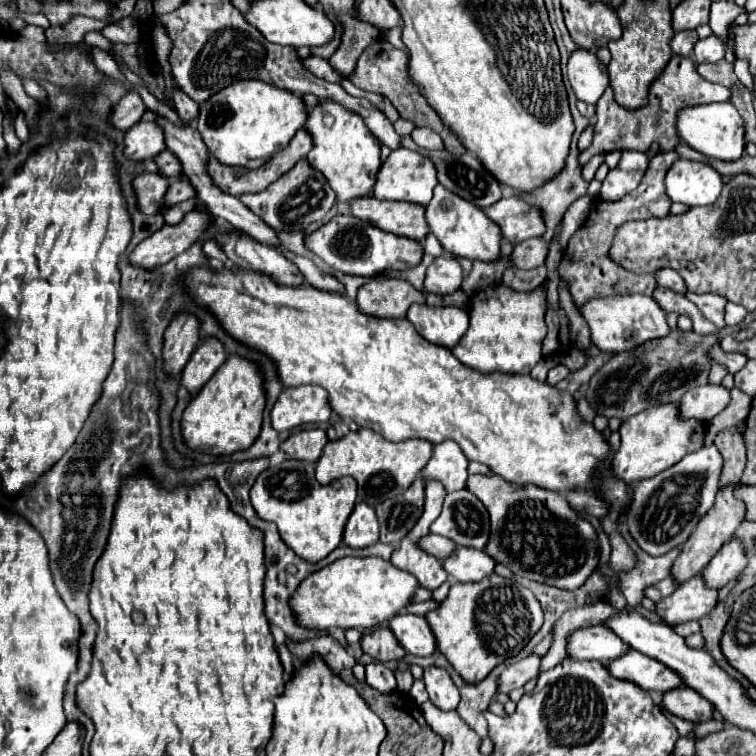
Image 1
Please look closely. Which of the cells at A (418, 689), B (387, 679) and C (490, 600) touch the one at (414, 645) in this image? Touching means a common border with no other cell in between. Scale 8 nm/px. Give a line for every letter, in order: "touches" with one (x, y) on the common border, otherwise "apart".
A: apart
B: apart
C: touches (431, 631)

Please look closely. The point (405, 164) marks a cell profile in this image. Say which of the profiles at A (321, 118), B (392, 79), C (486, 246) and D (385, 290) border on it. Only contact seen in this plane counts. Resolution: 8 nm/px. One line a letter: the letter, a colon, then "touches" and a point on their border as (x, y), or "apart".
A: touches (376, 179)
B: apart
C: touches (432, 195)
D: apart

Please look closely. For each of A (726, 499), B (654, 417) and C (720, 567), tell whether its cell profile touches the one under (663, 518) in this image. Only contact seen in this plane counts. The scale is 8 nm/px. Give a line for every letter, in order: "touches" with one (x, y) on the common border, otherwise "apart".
A: touches (703, 516)
B: touches (671, 466)
C: apart

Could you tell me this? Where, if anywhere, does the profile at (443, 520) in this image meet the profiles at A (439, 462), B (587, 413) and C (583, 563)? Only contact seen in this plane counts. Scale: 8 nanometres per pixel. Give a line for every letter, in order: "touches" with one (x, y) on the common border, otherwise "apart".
A: touches (455, 490)
B: apart
C: touches (485, 509)

